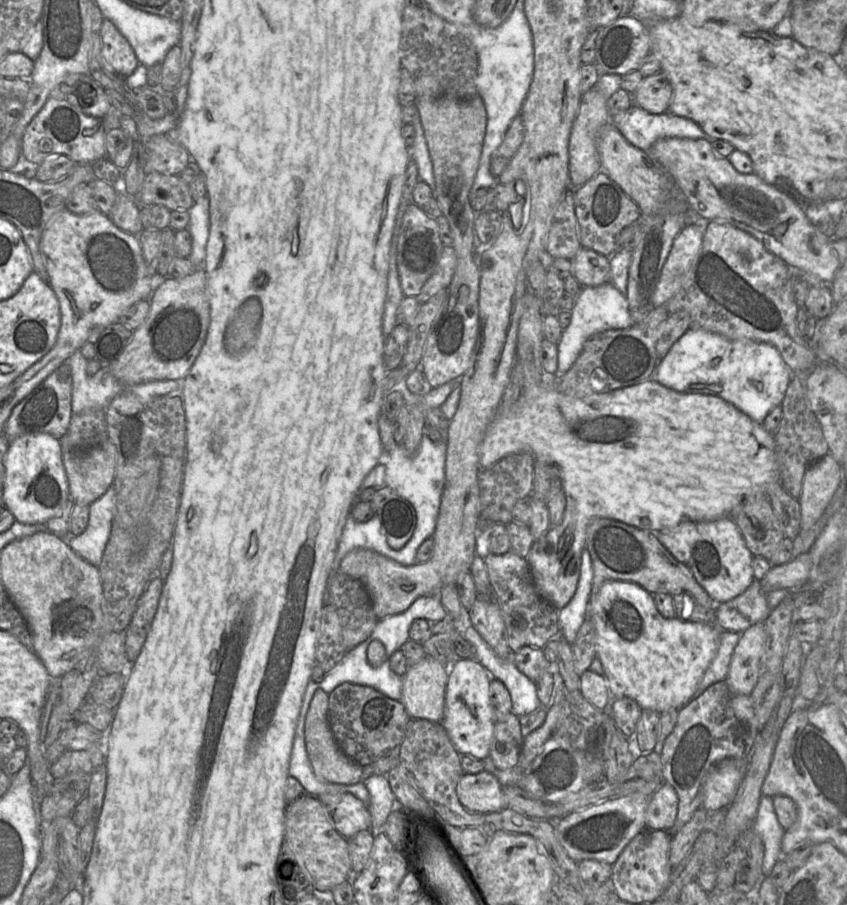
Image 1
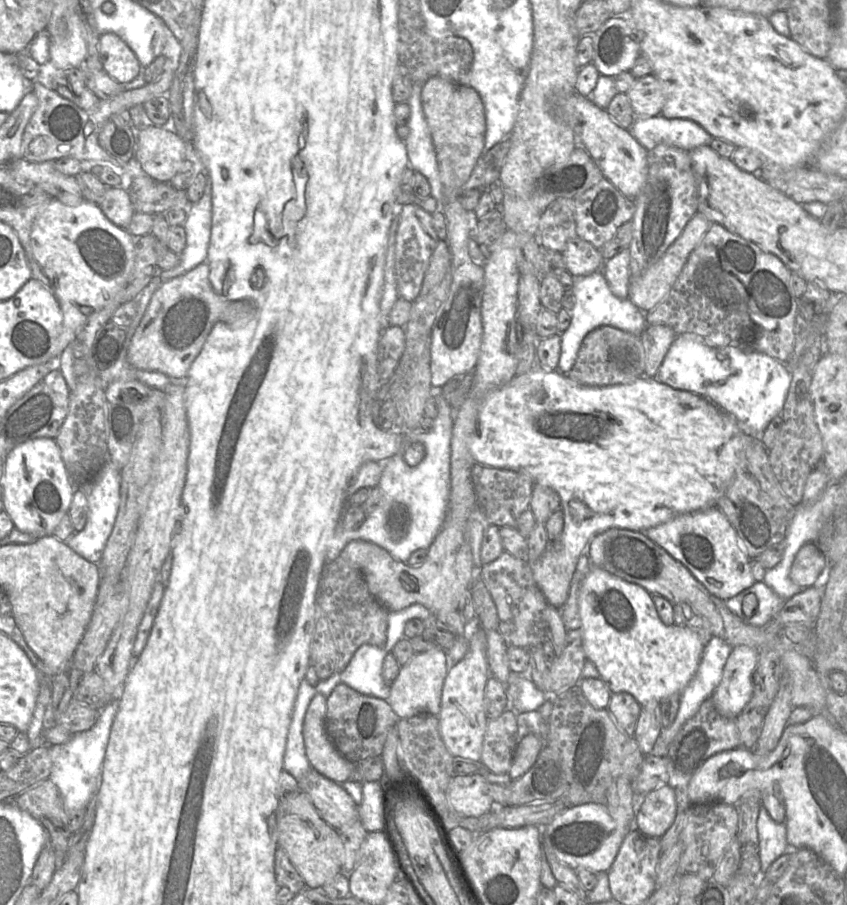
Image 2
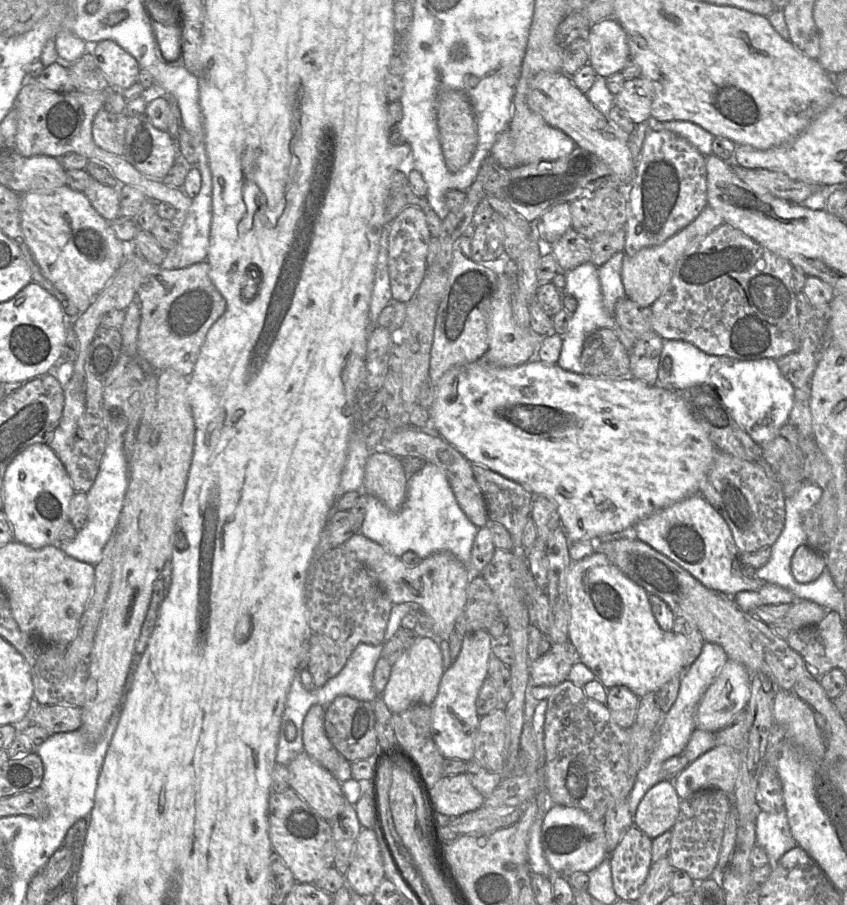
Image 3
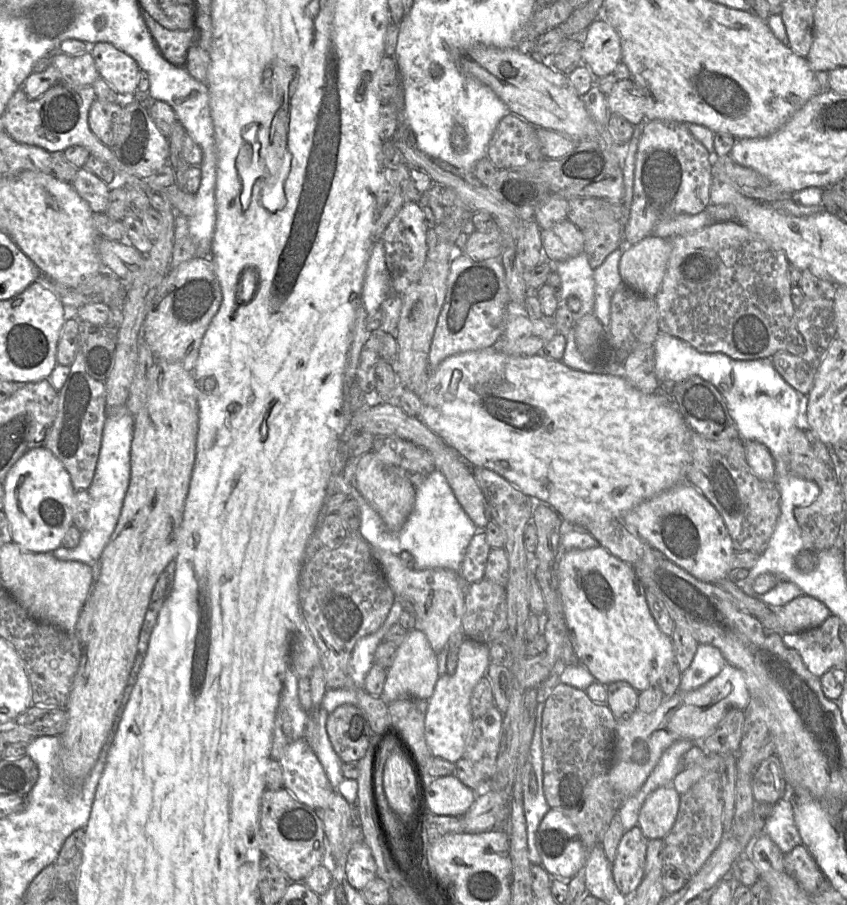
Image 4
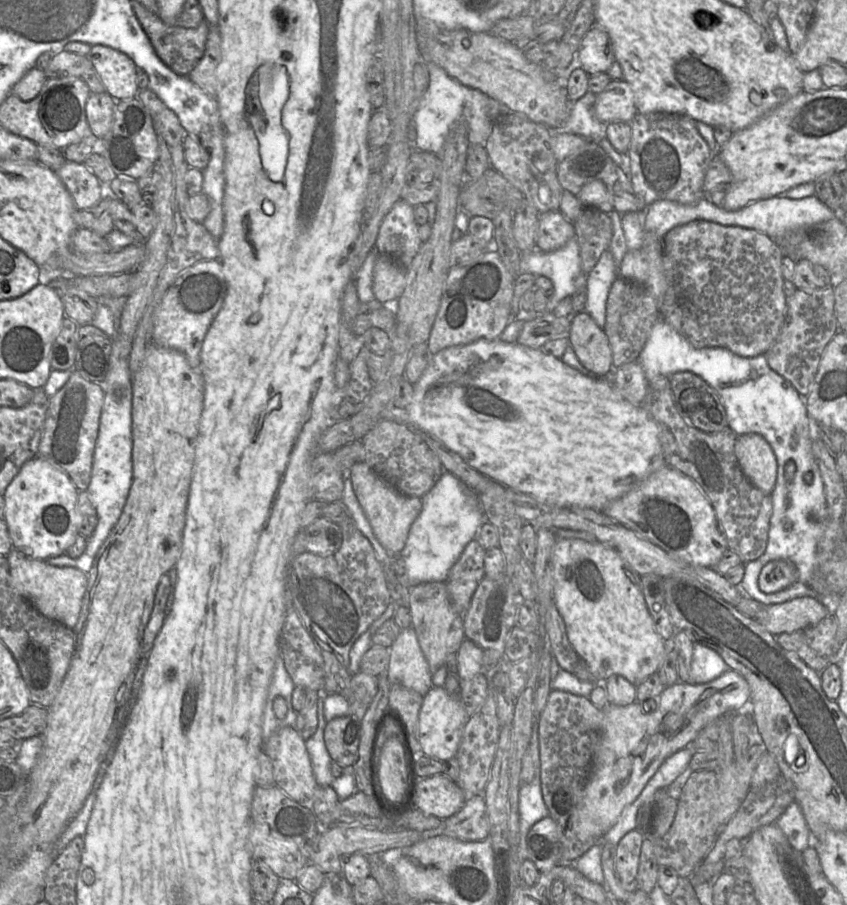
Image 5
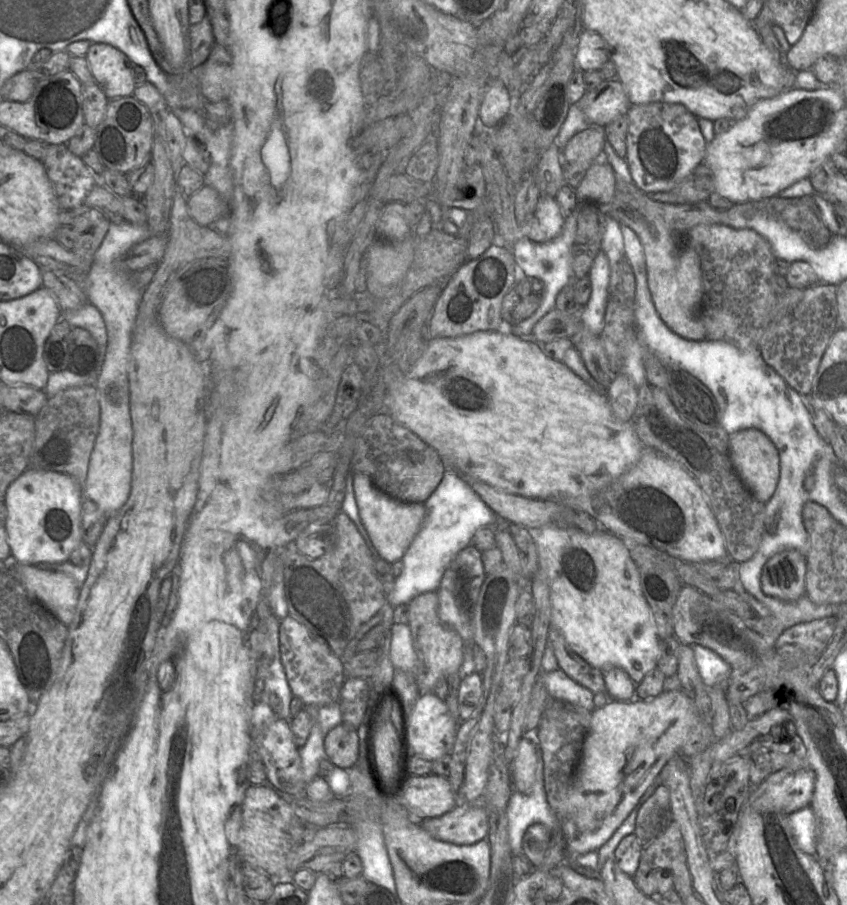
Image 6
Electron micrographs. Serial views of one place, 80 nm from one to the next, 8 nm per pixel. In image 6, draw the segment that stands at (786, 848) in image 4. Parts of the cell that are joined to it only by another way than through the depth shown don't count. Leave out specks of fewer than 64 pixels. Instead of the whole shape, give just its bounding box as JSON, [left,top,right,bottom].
[788,807,818,856]

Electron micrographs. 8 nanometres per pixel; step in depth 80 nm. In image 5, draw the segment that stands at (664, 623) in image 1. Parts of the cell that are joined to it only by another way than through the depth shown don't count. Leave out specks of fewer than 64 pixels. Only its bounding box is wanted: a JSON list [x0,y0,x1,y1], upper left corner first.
[553,538,669,686]

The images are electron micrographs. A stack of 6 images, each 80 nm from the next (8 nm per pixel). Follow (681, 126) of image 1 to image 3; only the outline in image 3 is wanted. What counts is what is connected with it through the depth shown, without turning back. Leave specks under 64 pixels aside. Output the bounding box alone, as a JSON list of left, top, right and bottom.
[649,121,714,156]

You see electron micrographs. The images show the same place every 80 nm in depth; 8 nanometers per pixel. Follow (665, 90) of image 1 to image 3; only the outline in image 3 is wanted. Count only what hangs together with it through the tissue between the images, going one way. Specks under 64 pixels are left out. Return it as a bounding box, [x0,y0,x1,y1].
[614,77,654,124]

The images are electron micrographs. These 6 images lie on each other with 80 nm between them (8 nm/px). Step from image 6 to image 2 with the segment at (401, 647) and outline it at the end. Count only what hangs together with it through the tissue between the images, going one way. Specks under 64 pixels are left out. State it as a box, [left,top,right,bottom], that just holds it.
[386,647,446,719]

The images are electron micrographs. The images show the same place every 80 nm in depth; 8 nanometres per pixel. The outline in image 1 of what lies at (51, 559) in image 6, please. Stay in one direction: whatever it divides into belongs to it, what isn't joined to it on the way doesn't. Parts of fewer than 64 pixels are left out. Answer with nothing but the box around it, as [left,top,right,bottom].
[2,433,70,524]

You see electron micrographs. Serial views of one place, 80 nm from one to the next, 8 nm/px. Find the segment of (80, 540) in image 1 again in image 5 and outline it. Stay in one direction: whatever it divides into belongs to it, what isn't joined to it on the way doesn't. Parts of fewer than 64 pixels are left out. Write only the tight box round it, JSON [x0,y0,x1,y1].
[44,296,132,574]

